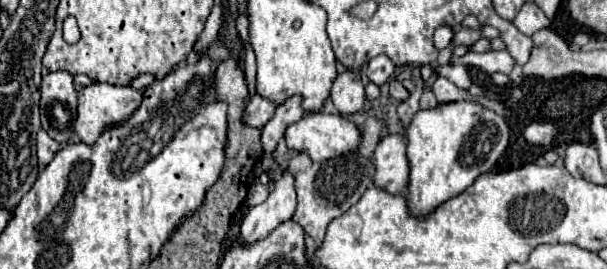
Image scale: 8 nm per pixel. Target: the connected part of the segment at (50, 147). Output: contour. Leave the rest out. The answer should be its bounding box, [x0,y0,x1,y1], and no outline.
[36,129,60,165]

